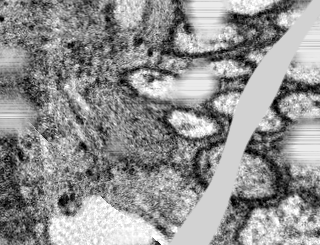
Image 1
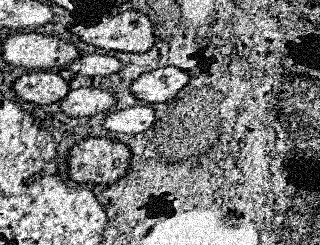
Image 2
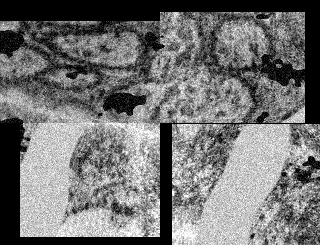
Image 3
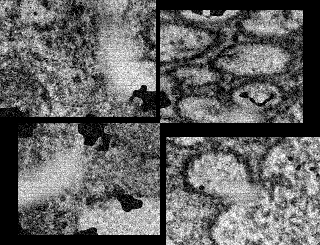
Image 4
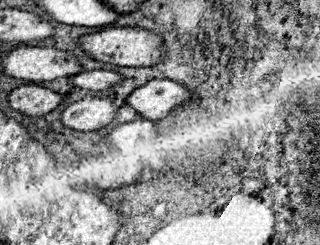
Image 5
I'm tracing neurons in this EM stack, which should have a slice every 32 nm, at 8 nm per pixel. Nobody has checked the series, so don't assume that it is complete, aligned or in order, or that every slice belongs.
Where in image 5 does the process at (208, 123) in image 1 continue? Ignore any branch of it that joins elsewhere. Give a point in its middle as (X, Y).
(143, 135)

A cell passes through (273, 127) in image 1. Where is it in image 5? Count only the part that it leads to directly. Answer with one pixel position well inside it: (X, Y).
(91, 113)

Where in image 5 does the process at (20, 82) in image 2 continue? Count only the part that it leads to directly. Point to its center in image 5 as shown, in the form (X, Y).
(36, 101)

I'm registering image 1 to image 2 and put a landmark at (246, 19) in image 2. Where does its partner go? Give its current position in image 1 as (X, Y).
(71, 21)

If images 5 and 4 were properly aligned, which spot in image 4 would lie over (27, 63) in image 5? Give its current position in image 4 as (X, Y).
(262, 59)

